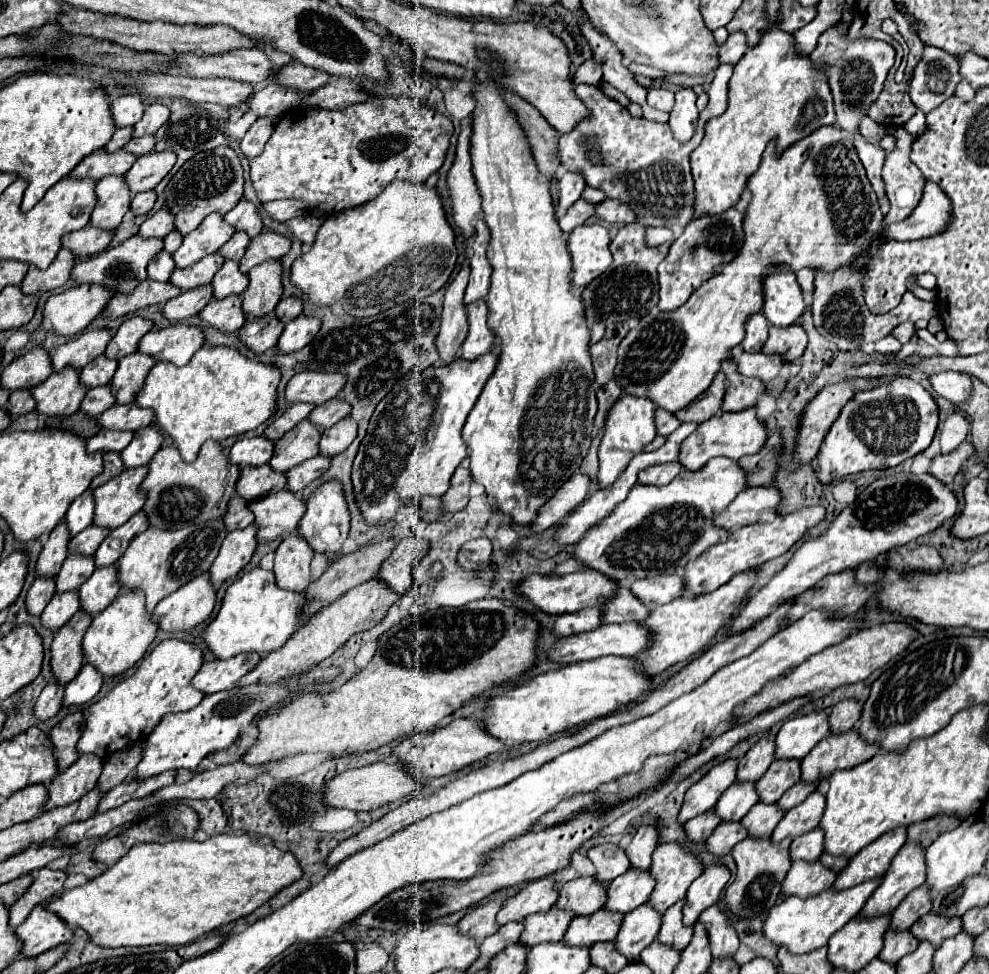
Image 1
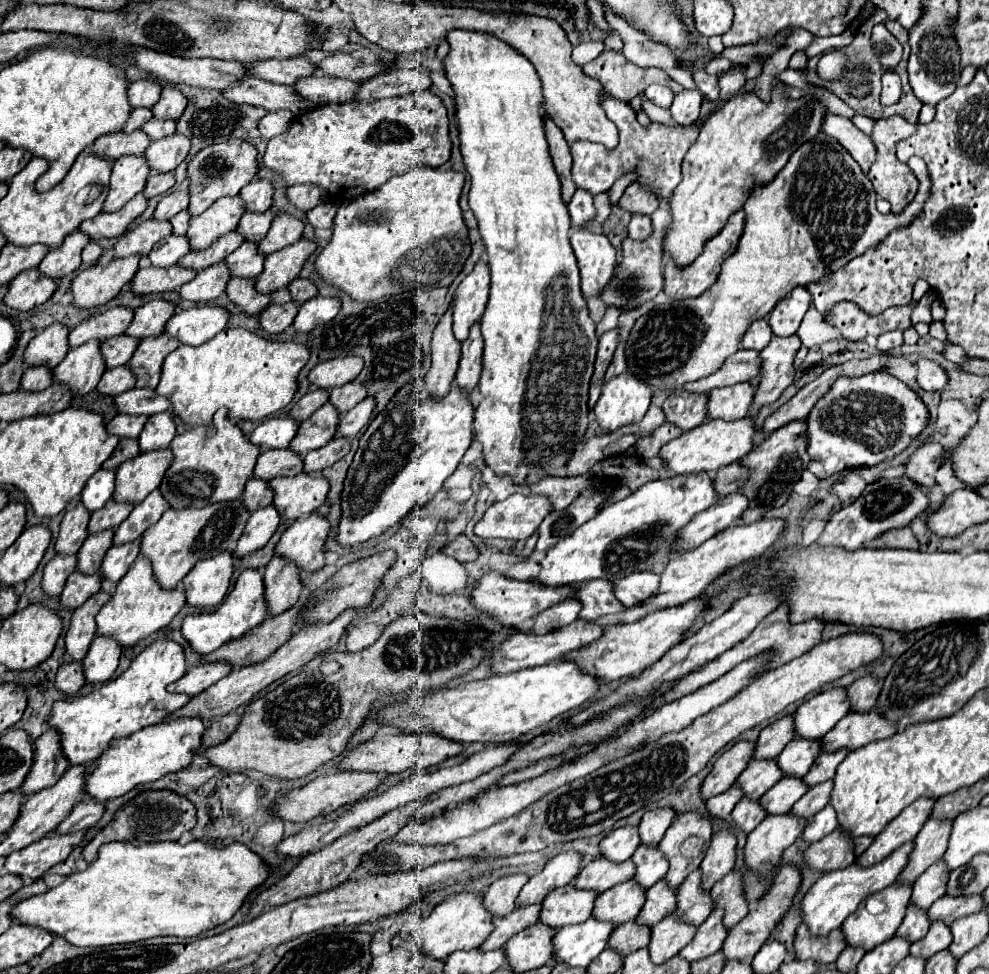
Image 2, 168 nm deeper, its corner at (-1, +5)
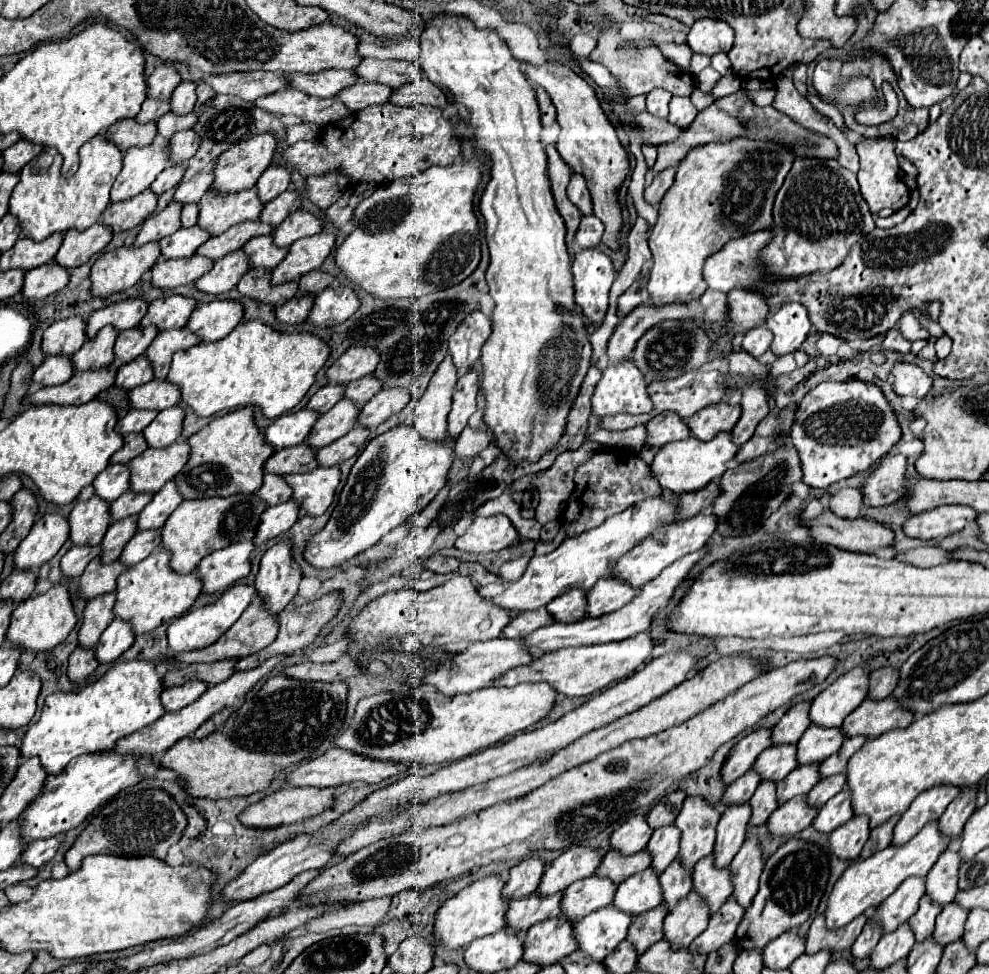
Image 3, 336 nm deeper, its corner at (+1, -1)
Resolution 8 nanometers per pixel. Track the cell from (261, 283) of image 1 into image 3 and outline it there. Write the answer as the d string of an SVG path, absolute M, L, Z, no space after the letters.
M314 234L294 242L288 248L286 258L272 270L272 284L298 280L300 276L318 270L334 248L334 240L334 234Z

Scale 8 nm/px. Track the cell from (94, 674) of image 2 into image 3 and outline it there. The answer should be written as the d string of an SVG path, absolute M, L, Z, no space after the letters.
M112 620L94 648L96 660L100 664L112 664L118 656L122 656L132 646L132 642L134 642L134 634L130 630L130 624L122 620Z

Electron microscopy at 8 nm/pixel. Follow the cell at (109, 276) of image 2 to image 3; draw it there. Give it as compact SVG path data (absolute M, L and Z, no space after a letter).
M150 242L150 246L140 246L138 250L122 246L104 252L90 272L90 294L94 298L108 298L114 292L134 286L154 266L158 256L158 242Z

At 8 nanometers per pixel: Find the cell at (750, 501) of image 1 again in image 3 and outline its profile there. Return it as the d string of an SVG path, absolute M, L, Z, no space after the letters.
M704 512L704 514L696 514L688 520L682 520L682 526L668 526L668 530L656 530L650 538L646 538L646 542L640 542L634 550L630 550L630 554L626 554L624 558L618 560L612 576L618 574L628 584L640 588L646 582L650 582L652 578L656 578L666 566L670 566L678 558L692 554L694 550L700 550L708 542L708 538L716 532L716 528L718 528L718 516L712 512Z

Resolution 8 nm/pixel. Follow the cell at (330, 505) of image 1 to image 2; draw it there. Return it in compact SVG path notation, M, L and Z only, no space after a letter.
M318 514L300 518L282 532L274 552L294 562L300 570L312 574L324 566L322 548L324 548L328 530L330 530L328 520Z

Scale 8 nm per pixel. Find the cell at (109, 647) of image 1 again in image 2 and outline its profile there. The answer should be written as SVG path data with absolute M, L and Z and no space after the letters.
M138 556L138 560L130 566L126 576L118 582L116 592L112 594L110 602L102 606L102 610L96 616L98 634L112 636L120 640L124 646L134 646L138 640L154 634L156 630L170 624L170 620L178 614L178 610L186 604L186 596L182 588L166 590L158 584L152 572L152 564L148 558Z

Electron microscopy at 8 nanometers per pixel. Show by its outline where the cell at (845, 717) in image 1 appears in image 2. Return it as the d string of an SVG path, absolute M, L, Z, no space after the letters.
M868 674L864 678L858 678L848 688L848 698L852 702L850 710L856 710L856 712L868 712L868 710L872 710L874 704L876 704L876 700L878 700L880 688L882 688L882 682L876 676Z

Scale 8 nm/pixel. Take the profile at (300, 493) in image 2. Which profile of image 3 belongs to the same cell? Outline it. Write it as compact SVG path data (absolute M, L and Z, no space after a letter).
M316 468L308 474L288 474L286 484L292 488L292 500L300 504L300 514L322 516L334 500L334 490L340 482L340 470Z

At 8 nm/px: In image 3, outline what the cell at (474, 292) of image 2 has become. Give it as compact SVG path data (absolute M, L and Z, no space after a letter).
M480 308L468 312L458 324L456 332L448 340L448 352L454 360L454 366L458 368L458 376L462 376L478 362L482 342L486 342L490 336L490 328L490 316Z

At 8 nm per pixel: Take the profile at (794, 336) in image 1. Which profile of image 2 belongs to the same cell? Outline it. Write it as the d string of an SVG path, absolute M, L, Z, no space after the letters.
M772 336L770 344L760 352L760 384L750 406L750 418L756 418L762 406L780 398L780 394L794 380L794 356L800 350L800 338Z

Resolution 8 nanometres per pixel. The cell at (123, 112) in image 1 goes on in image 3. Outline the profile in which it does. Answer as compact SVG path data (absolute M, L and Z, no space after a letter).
M160 66L146 78L146 96L154 100L168 100L174 86L180 84L178 70L172 66Z

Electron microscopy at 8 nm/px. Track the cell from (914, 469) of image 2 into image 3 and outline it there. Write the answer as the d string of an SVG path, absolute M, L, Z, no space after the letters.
M904 454L882 458L880 466L862 482L866 506L888 506L906 494L906 462Z

